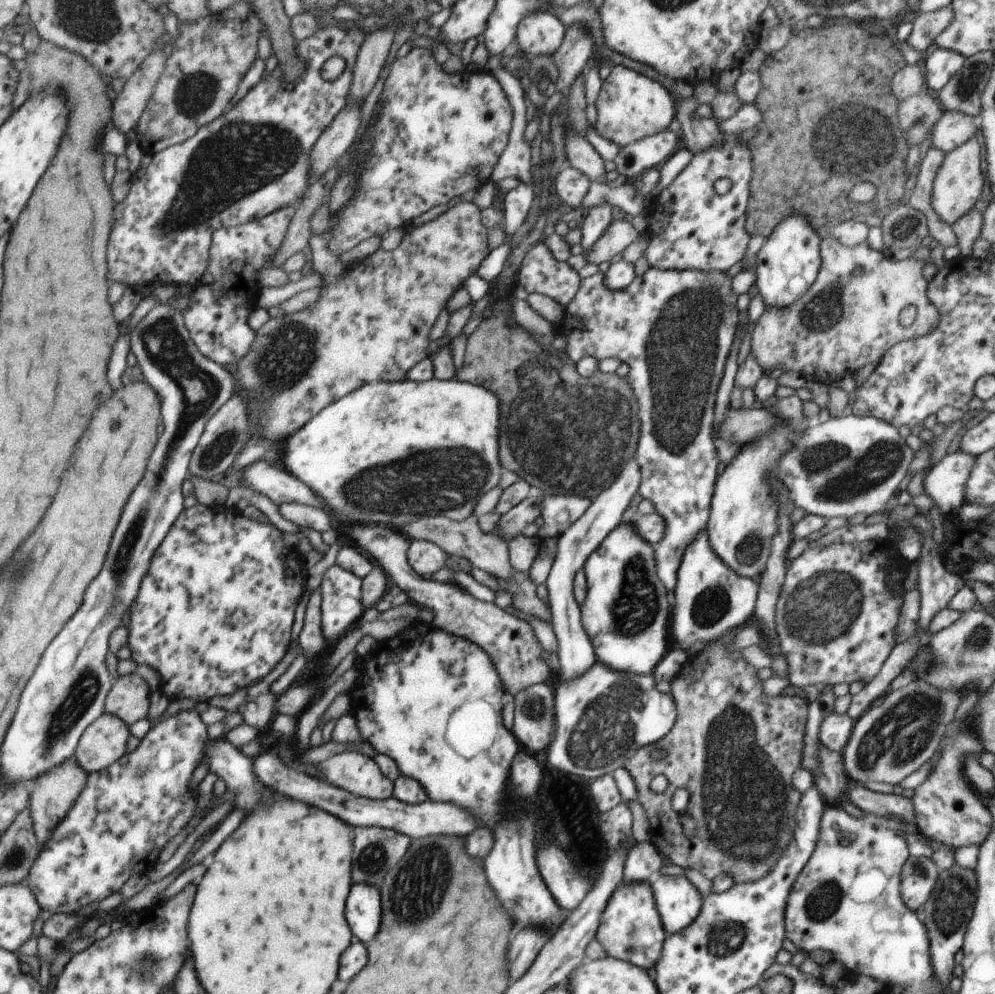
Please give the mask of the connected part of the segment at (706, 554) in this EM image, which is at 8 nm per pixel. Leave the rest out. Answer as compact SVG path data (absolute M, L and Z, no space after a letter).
M706 529L687 546L678 574L679 584L673 590L676 600L672 607L674 647L687 651L694 642L718 640L730 630L738 626L743 628L754 621L760 577L746 578L732 570L732 566L716 554Z

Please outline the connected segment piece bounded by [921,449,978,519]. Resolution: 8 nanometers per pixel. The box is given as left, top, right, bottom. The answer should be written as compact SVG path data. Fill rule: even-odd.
M952 449L921 479L924 493L928 494L947 519L958 515L964 502L966 481L977 456Z

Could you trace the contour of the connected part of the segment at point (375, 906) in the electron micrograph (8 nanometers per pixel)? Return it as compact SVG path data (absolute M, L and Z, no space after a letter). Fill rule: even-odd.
M358 884L348 902L348 920L352 922L360 942L370 942L376 936L380 928L380 916L382 906L378 890L368 884Z

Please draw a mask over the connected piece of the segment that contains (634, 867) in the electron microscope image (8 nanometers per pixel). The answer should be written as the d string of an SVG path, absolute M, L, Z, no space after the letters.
M636 842L624 862L625 882L651 882L667 861L650 842Z

